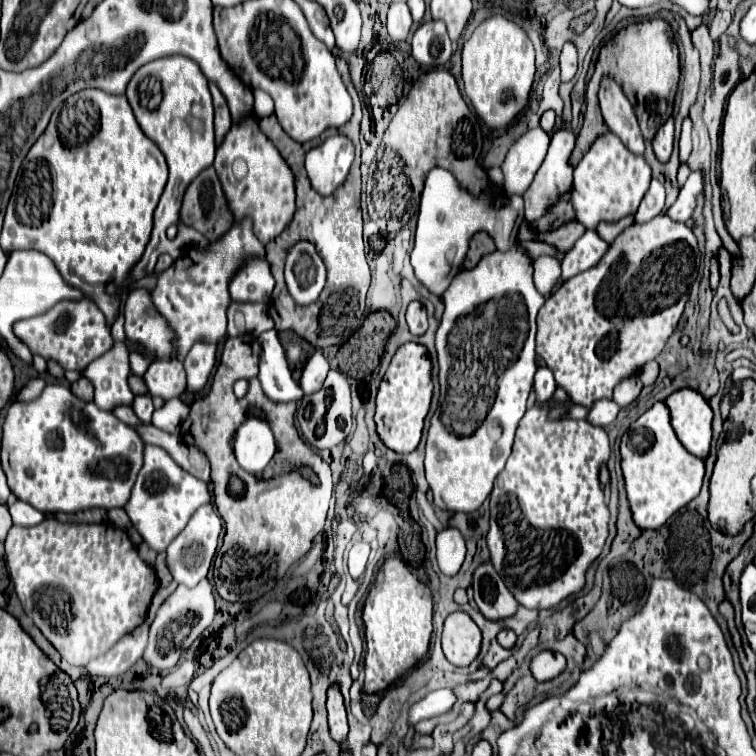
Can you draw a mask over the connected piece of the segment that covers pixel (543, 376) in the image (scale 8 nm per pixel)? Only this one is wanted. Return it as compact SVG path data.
M538 367L536 375L534 375L534 391L536 391L536 399L540 403L548 401L552 397L556 389L556 381L554 381L554 375L548 367Z

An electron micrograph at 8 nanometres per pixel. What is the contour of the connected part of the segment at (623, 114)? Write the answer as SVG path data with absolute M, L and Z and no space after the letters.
M602 79L598 97L600 97L604 121L610 127L610 131L616 133L620 137L620 141L632 153L642 155L644 139L642 139L642 133L638 127L638 119L636 119L636 113L634 113L630 101L622 93L620 85L614 79Z

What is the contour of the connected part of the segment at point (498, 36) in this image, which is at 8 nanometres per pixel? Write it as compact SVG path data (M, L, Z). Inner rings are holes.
M504 15L484 19L462 47L464 91L488 127L506 127L528 103L534 83L534 45L526 31Z

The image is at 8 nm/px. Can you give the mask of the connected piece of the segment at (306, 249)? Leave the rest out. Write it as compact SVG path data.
M308 241L296 243L286 259L286 285L298 305L310 305L318 299L324 281L326 267L320 261L316 249Z

